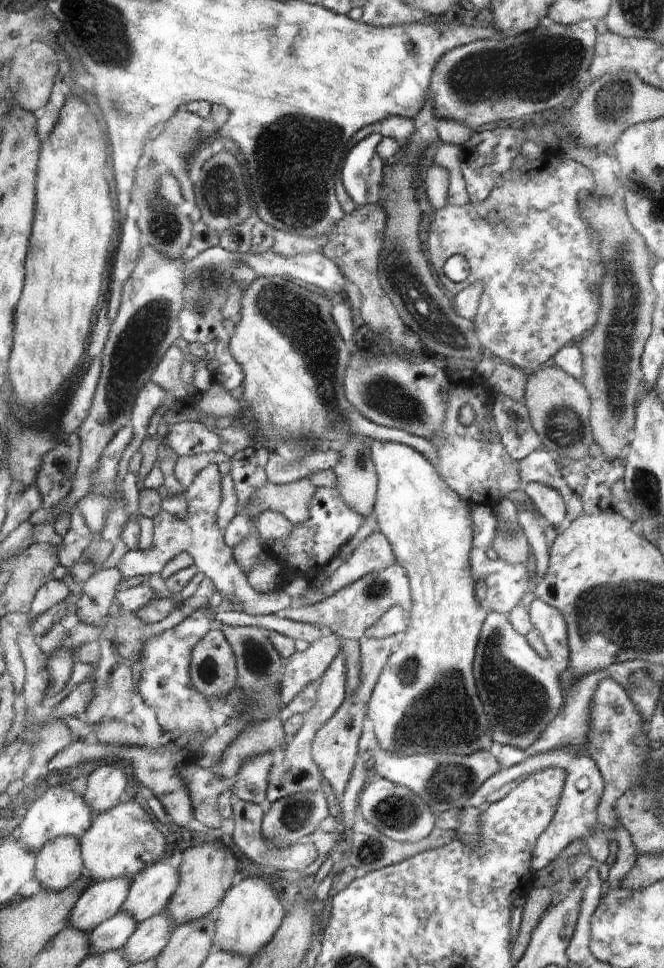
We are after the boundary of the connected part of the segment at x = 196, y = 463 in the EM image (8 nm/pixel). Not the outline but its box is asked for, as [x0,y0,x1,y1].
[174,448,231,488]

